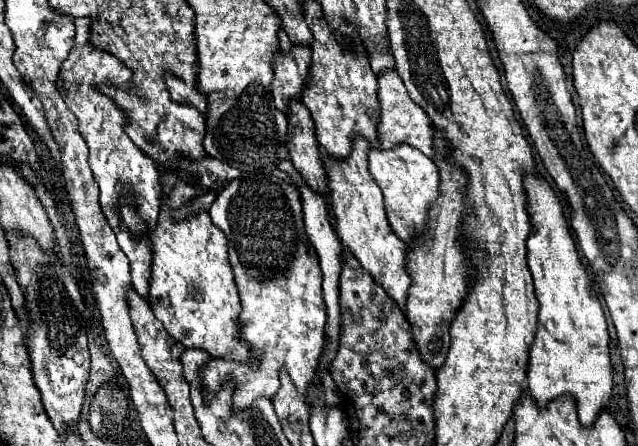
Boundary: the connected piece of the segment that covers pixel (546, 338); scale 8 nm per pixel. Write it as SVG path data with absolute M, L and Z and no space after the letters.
M527 176L523 184L531 200L529 212L535 226L535 232L527 240L527 264L539 300L537 334L529 350L527 394L541 410L559 396L573 396L579 422L589 428L609 404L613 386L605 312L579 260L555 192L541 176Z

